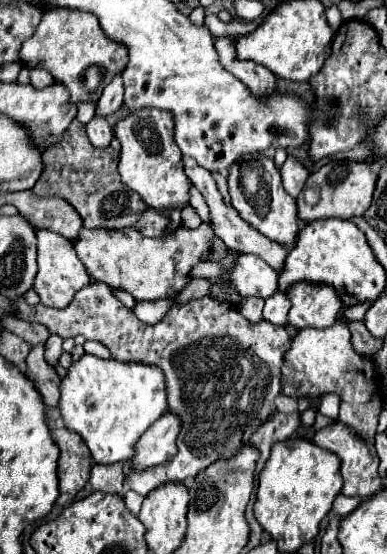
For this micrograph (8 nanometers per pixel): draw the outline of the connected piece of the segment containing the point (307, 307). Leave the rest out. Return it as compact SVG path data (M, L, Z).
M298 283L286 291L286 297L290 299L288 323L296 329L328 327L342 311L338 293L334 293L334 289L330 289L328 285Z

